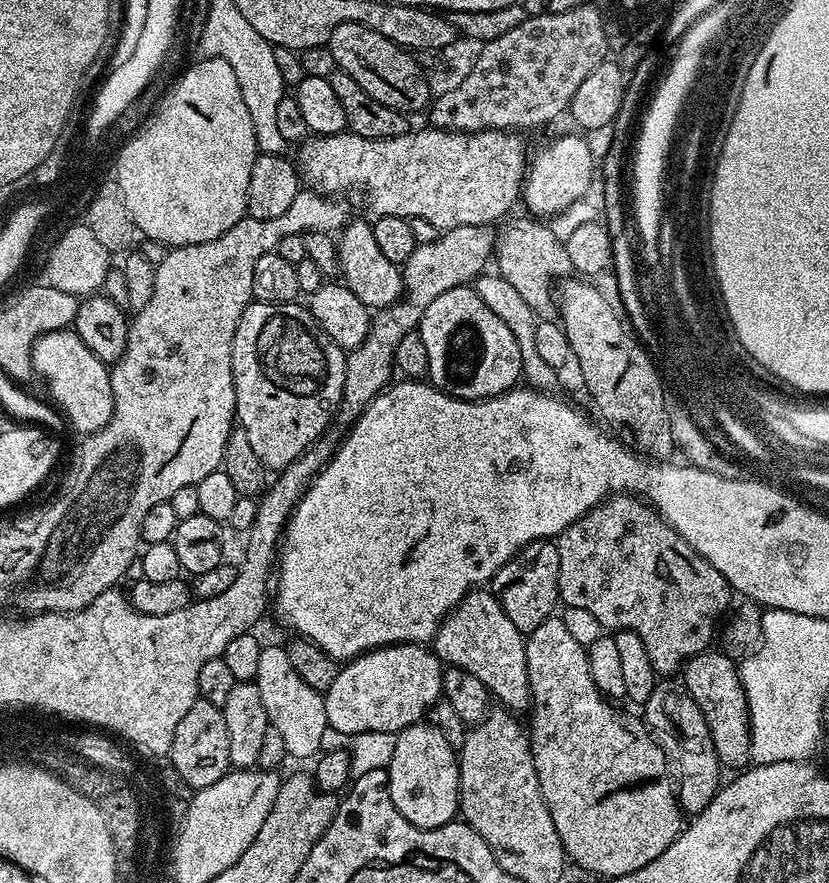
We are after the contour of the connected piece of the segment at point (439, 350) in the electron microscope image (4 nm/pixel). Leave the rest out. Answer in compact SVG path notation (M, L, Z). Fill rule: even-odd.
M471 287L438 294L420 319L418 329L426 345L427 379L433 388L459 400L489 400L517 387L522 380L522 354L510 326L478 298Z

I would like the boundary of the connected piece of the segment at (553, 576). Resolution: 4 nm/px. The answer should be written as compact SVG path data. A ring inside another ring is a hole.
M532 540L510 562L496 571L490 581L496 601L506 610L506 618L518 626L522 633L538 630L542 622L549 620L557 611L560 600L558 590L558 550L552 540Z

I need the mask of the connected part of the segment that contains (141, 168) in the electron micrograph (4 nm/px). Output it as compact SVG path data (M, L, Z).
M209 56L200 58L197 64L190 65L173 82L172 89L161 98L160 105L156 108L156 113L148 121L145 119L142 127L133 131L130 136L132 137L128 141L125 139L119 149L118 155L120 154L120 157L116 160L114 179L116 185L122 190L122 198L126 198L126 210L130 210L130 218L141 237L157 240L172 248L180 248L183 244L210 242L214 238L226 234L226 230L230 230L230 226L234 226L239 220L244 219L248 210L250 169L254 167L258 149L254 138L254 122L250 122L250 114L246 111L246 102L242 99L242 90L238 90L238 78L234 78L234 69L227 62L222 62L222 58Z

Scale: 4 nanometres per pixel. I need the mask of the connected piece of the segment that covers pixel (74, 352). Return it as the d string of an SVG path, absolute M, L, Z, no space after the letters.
M63 328L39 336L32 344L32 371L37 377L44 379L51 403L80 434L97 432L102 430L102 426L106 426L106 422L110 422L114 400L110 390L109 365L87 348L76 331Z

